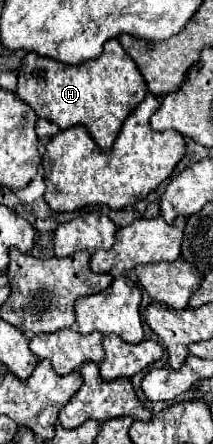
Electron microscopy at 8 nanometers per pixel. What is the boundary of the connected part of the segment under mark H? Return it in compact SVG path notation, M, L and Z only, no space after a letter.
M108 40L98 58L78 66L68 66L54 58L36 58L34 52L28 52L18 68L16 96L24 100L38 118L58 124L60 130L82 124L92 140L104 150L112 148L124 120L146 94L148 90L142 74L118 40Z

